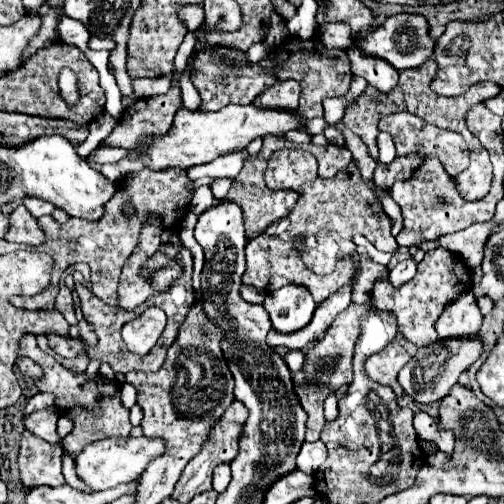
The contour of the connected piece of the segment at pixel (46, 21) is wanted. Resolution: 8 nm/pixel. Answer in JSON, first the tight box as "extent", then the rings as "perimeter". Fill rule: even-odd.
{"extent":[23,8,61,60],"perimeter":[[[51,8],[51,12],[43,18],[43,24],[41,24],[41,30],[39,30],[39,34],[29,42],[29,48],[25,50],[25,54],[23,54],[23,58],[27,60],[29,56],[33,56],[45,42],[53,42],[53,40],[57,40],[59,36],[57,36],[57,24],[55,24],[55,18],[61,14],[61,8]]]}

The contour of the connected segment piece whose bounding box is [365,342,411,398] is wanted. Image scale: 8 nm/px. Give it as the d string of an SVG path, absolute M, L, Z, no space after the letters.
M391 342L391 344L387 344L385 350L381 350L379 354L373 354L371 358L367 358L365 372L373 382L389 386L395 392L395 396L399 398L405 392L397 382L397 374L409 362L409 358L411 356L405 352L405 348L401 344Z

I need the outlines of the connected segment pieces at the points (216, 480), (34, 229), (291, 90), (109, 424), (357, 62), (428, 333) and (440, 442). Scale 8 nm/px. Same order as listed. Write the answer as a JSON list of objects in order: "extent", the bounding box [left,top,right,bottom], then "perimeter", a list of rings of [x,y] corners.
[{"extent":[213,462,231,492],"perimeter":[[[227,462],[217,464],[217,468],[213,470],[213,488],[217,492],[223,492],[223,486],[227,486],[231,480],[231,468]]]},{"extent":[5,204,45,246],"perimeter":[[[21,204],[9,214],[9,232],[5,234],[5,240],[9,242],[23,242],[23,244],[31,244],[31,246],[41,246],[45,242],[43,230],[37,224],[37,218],[31,216],[31,212],[27,212],[27,208],[23,208]]]},{"extent":[253,80,301,108],"perimeter":[[[295,80],[277,82],[273,88],[267,88],[263,94],[259,94],[253,104],[259,108],[297,108],[299,92],[301,88]]]},{"extent":[19,334,131,458],"perimeter":[[[27,334],[21,338],[19,344],[19,356],[29,356],[31,360],[35,360],[43,372],[45,378],[41,382],[37,382],[37,388],[41,392],[51,392],[55,394],[55,408],[59,410],[59,414],[65,414],[73,420],[73,430],[63,438],[63,450],[65,454],[71,454],[73,458],[79,456],[79,452],[101,438],[107,436],[129,436],[131,434],[131,422],[129,422],[129,410],[123,406],[121,402],[121,384],[117,384],[115,380],[107,380],[101,372],[95,374],[95,378],[89,378],[85,372],[75,374],[71,370],[67,370],[65,366],[61,366],[53,356],[47,356],[39,346],[33,334]]]},{"extent":[347,46,399,92],"perimeter":[[[357,46],[347,48],[347,56],[351,62],[353,74],[363,76],[367,84],[375,86],[379,92],[391,92],[399,82],[399,72],[391,68],[391,64],[387,64],[385,60],[379,60],[377,56],[367,56],[359,52]]]},{"extent":[371,248,471,346],"perimeter":[[[437,248],[437,250],[425,254],[423,262],[419,262],[414,278],[409,282],[405,282],[405,284],[401,284],[399,288],[395,288],[389,282],[387,276],[383,280],[379,280],[379,284],[375,284],[375,288],[373,288],[371,304],[375,308],[395,316],[397,330],[409,342],[413,342],[417,346],[427,346],[427,344],[431,344],[431,342],[435,342],[439,338],[433,324],[439,318],[439,314],[443,312],[443,306],[447,302],[451,302],[457,294],[471,288],[469,274],[471,272],[469,272],[469,268],[465,266],[463,260],[453,258],[445,248]]]},{"extent":[437,430,455,456],"perimeter":[[[441,430],[443,432],[443,436],[441,438],[437,438],[437,446],[439,446],[439,450],[441,452],[445,452],[447,456],[451,456],[453,454],[453,444],[455,444],[455,436],[453,436],[453,432],[445,432],[445,430]]]}]

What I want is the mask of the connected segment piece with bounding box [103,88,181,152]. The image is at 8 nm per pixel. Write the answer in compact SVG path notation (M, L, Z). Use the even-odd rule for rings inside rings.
M171 88L167 94L161 96L141 98L135 102L135 106L123 112L119 124L103 142L133 152L145 140L159 138L171 128L179 104L181 98L177 88Z

